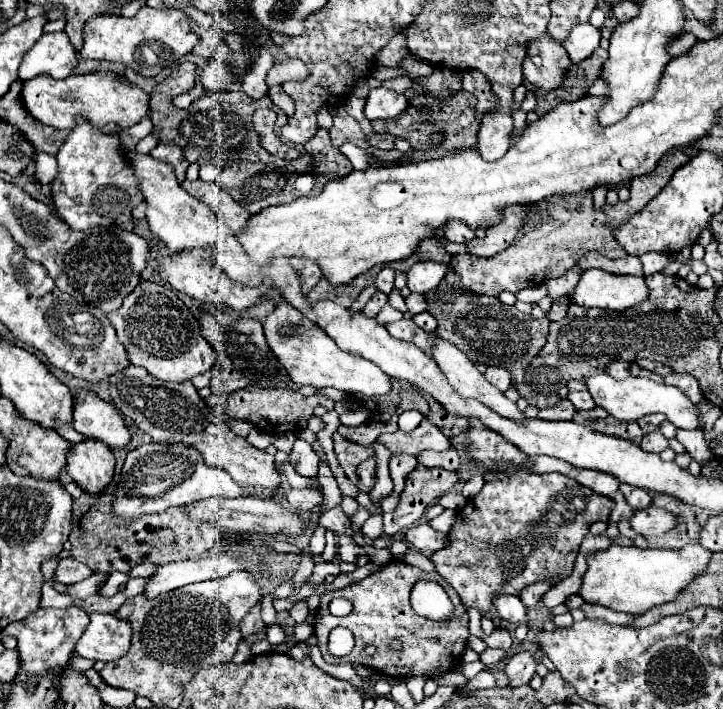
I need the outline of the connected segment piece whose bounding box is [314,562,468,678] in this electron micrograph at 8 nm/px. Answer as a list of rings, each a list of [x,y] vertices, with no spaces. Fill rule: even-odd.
[[[390,562],[384,566],[378,574],[372,574],[356,584],[350,584],[342,590],[328,592],[322,596],[320,608],[314,614],[316,624],[314,624],[314,634],[318,636],[318,646],[322,650],[322,656],[328,664],[340,664],[340,662],[356,662],[364,666],[372,666],[374,670],[388,674],[388,676],[414,676],[414,674],[444,674],[450,672],[456,664],[460,664],[462,652],[466,648],[466,638],[468,638],[468,614],[464,612],[464,607],[460,597],[453,588],[437,573],[426,574],[423,570],[400,562]],[[418,580],[434,580],[442,585],[448,598],[453,601],[454,614],[446,622],[432,622],[424,616],[418,616],[412,606],[410,606],[410,592]],[[334,598],[346,598],[352,602],[352,612],[344,618],[328,616],[328,604]],[[344,626],[352,630],[356,638],[356,646],[348,656],[336,658],[328,652],[328,634],[332,628]],[[374,644],[376,654],[366,656],[364,646]]]

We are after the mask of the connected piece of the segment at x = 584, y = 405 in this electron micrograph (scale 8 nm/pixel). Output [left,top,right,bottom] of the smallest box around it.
[568,392,596,410]

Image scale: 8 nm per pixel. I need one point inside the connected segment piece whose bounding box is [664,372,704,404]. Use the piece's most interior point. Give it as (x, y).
(688, 385)

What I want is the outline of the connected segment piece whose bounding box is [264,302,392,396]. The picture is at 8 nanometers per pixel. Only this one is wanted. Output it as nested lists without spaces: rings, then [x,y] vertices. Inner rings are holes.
[[[288,302],[276,304],[274,312],[266,316],[264,336],[272,354],[286,368],[290,380],[300,386],[308,386],[308,384],[316,388],[332,386],[342,392],[364,394],[364,396],[382,396],[388,394],[392,388],[390,378],[374,362],[342,352],[336,346],[336,342],[324,330],[320,330],[320,326],[310,322],[300,310],[296,310]]]

